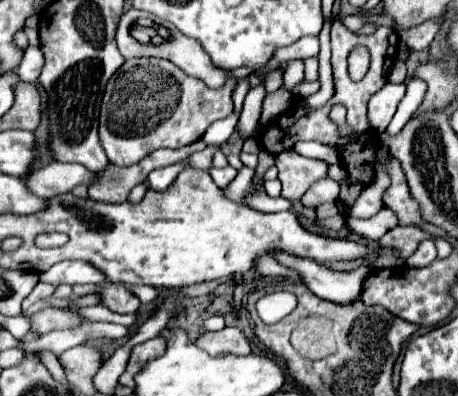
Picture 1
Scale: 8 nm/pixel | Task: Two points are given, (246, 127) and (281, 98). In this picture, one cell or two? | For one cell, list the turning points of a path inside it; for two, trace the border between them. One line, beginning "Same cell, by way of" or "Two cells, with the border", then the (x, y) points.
Two cells, with the border (260, 121), (263, 100), (266, 98), (266, 95), (268, 93)

